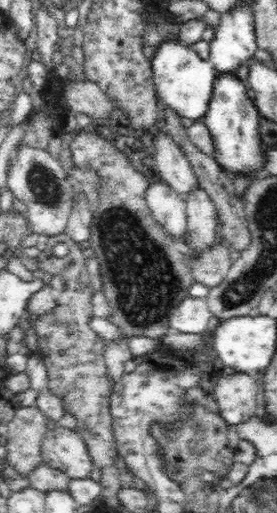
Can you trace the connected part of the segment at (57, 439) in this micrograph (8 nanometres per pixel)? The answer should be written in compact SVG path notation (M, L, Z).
M67 427L48 429L43 439L44 463L64 471L71 479L86 479L93 471L93 458L84 436Z

